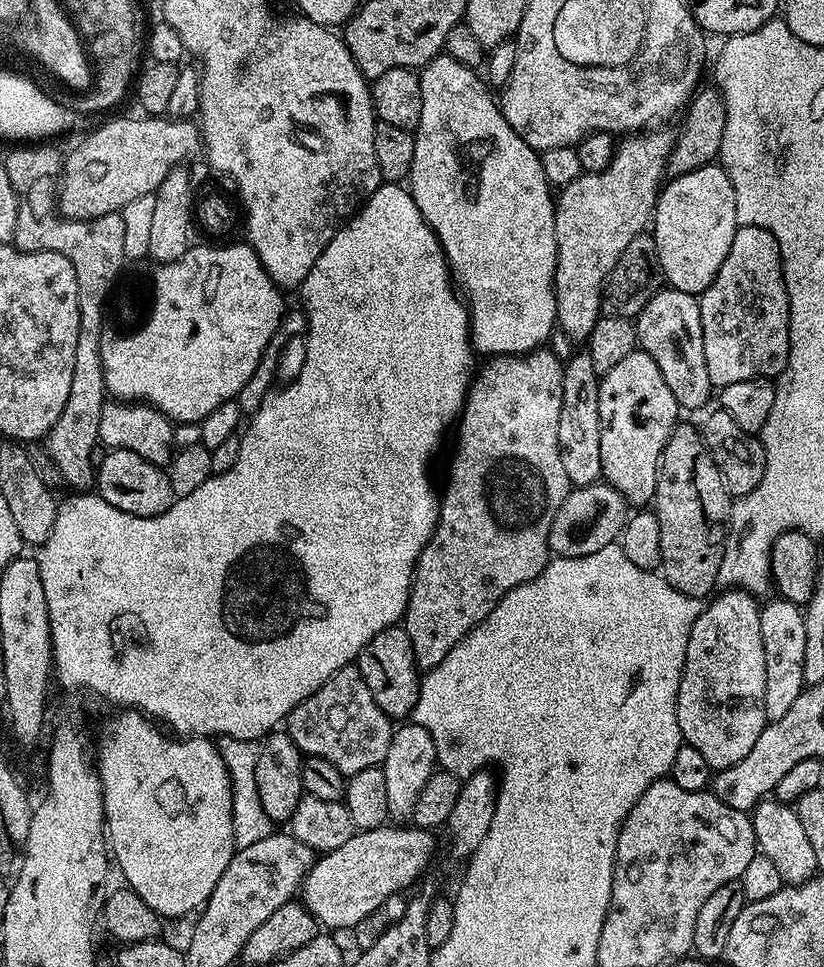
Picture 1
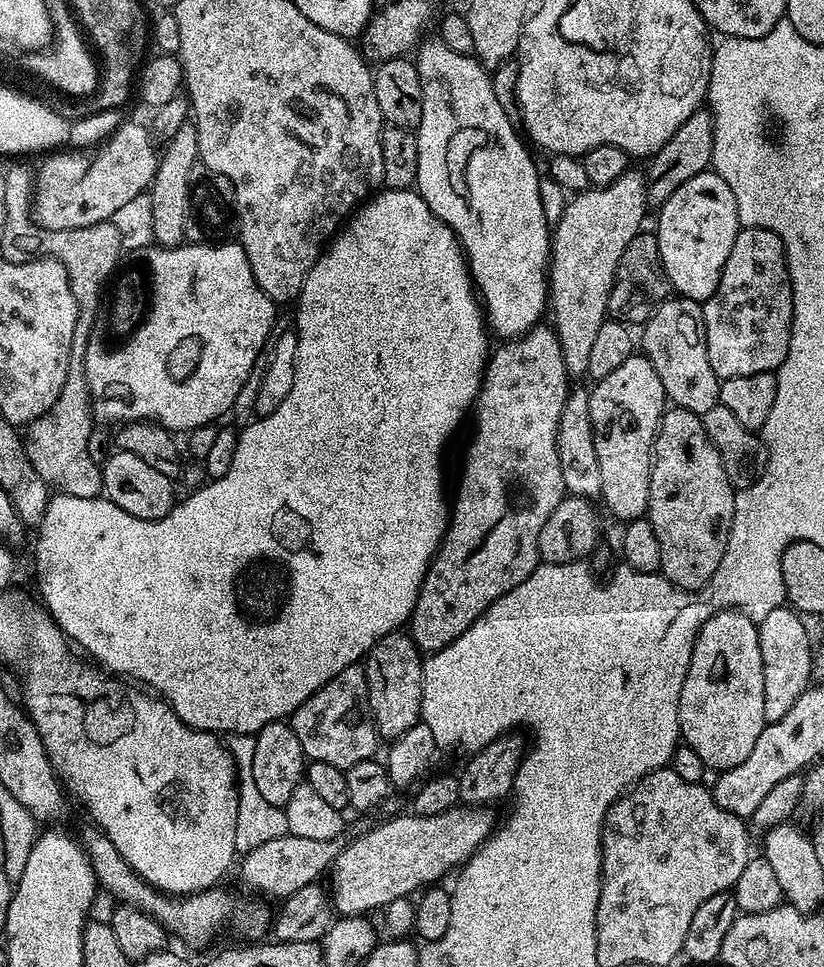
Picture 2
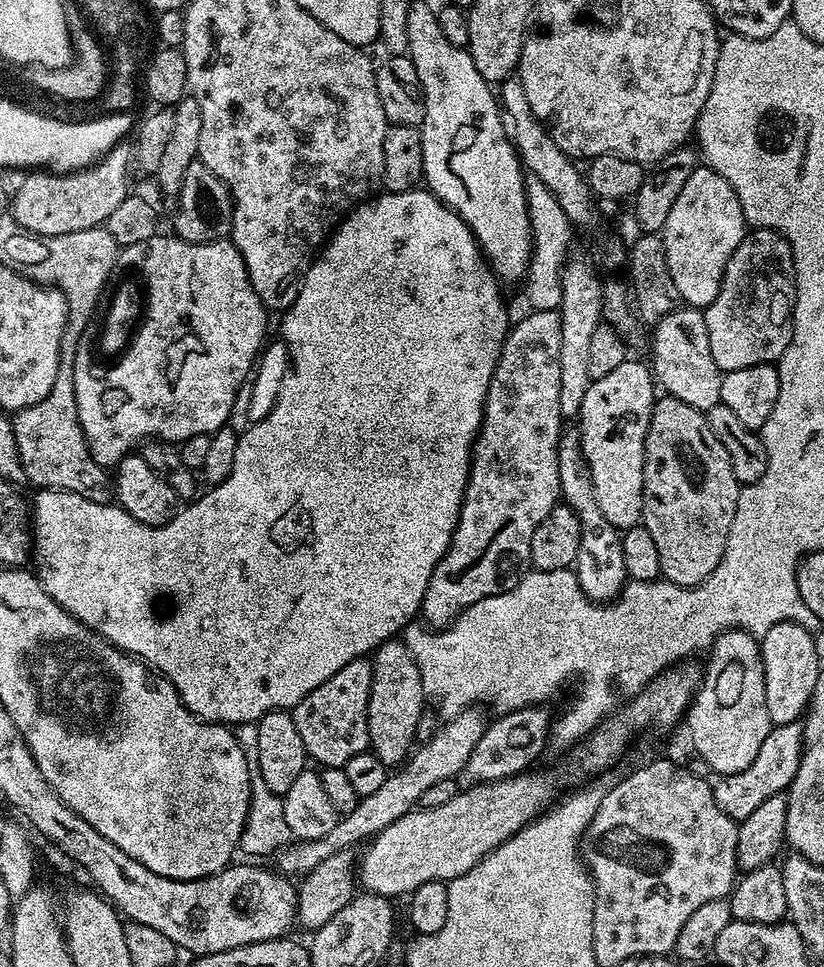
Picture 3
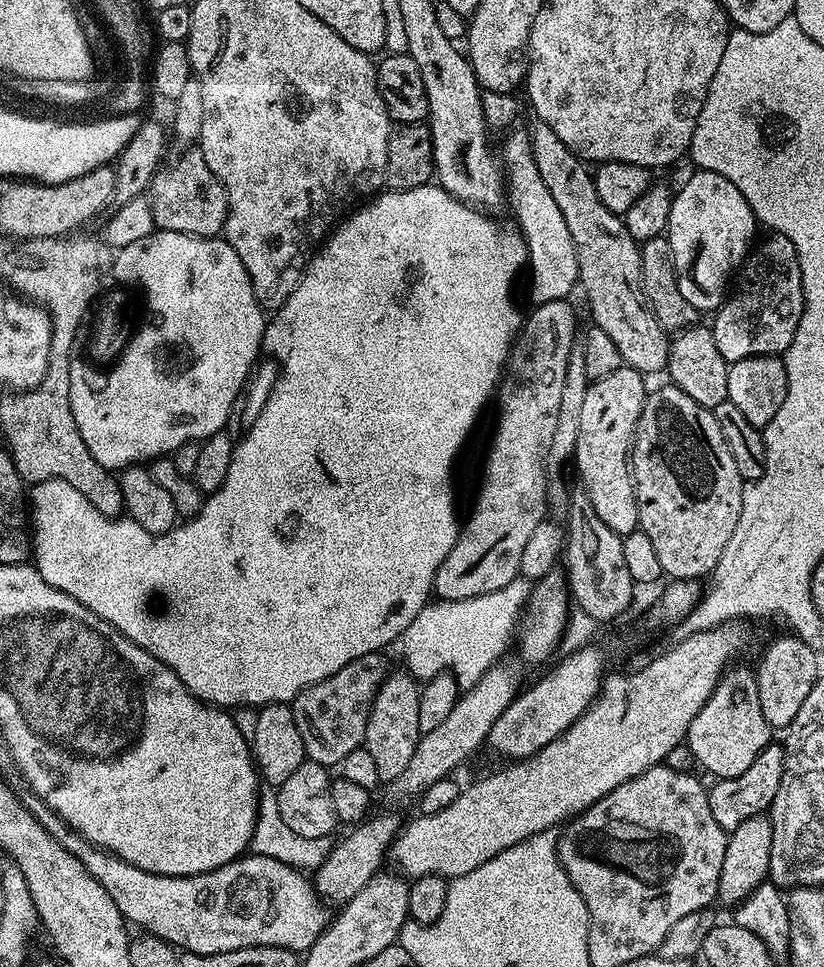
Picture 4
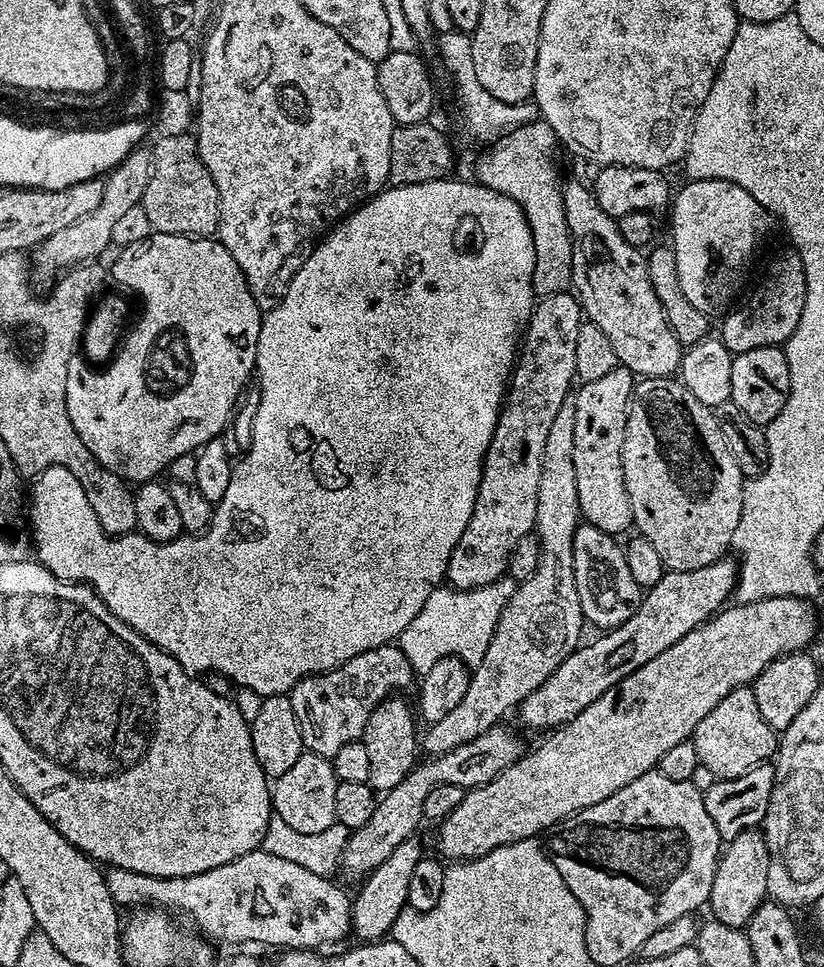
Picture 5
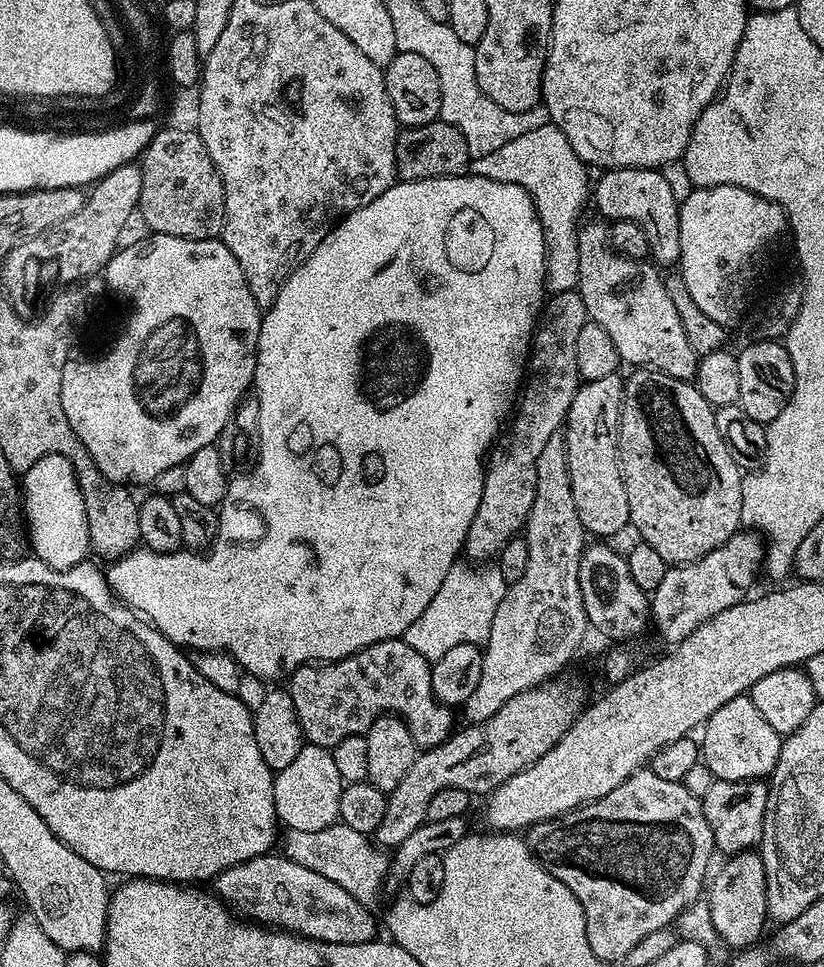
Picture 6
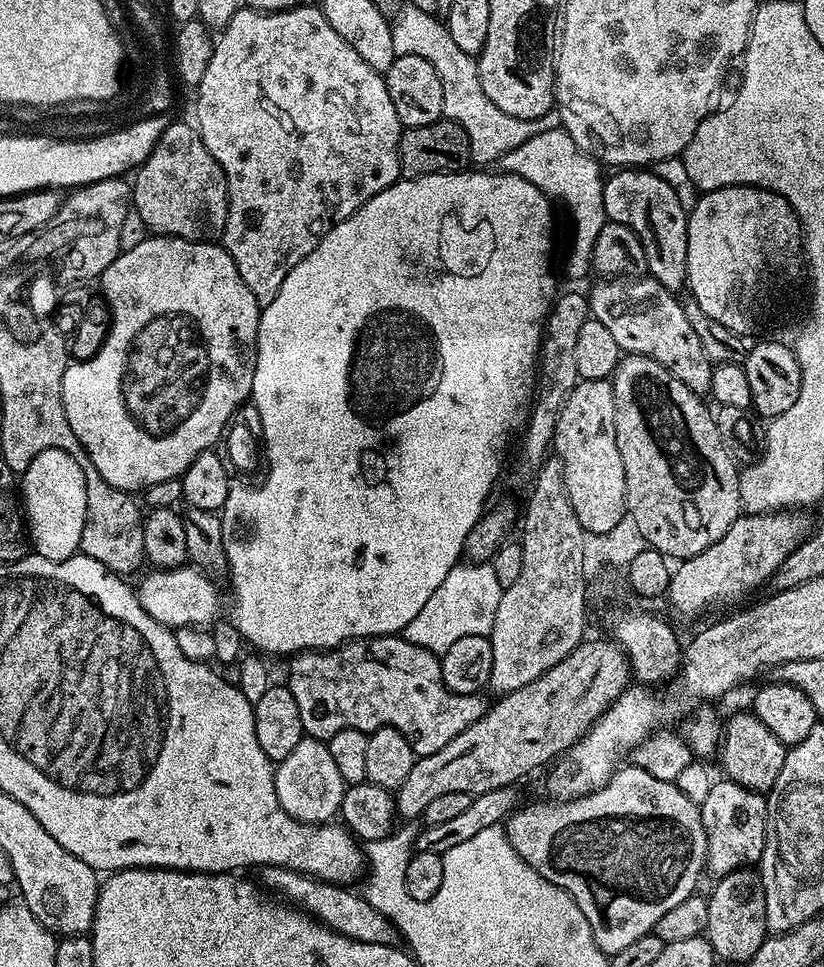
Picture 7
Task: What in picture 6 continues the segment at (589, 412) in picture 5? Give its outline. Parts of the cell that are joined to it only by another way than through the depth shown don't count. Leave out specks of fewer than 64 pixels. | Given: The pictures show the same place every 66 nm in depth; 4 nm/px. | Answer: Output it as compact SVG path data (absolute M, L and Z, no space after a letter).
M619 375L607 376L606 378L598 378L581 383L578 391L574 394L574 402L570 402L570 410L568 411L568 419L562 425L562 431L566 440L566 452L568 454L568 469L570 470L570 486L574 490L574 510L578 510L578 522L582 522L585 533L592 538L612 538L608 536L616 536L625 527L630 524L630 506L626 502L626 486L624 479L620 473L620 458L618 456L618 434L620 433L620 411L622 410L622 402L624 401L624 380Z

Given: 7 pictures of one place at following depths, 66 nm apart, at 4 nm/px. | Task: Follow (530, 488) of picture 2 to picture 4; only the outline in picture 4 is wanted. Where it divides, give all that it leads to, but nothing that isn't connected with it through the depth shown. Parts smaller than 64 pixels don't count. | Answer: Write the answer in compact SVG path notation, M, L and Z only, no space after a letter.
M559 300L558 302L542 302L541 304L535 305L531 310L532 313L525 315L523 317L520 331L516 333L515 340L512 341L512 350L508 354L508 363L504 365L502 369L502 375L500 377L500 382L498 385L498 391L494 396L494 408L496 404L496 429L492 432L492 441L488 444L488 453L484 456L484 477L480 480L480 489L476 492L476 501L472 504L472 513L468 516L468 521L465 519L460 526L460 533L458 534L458 538L456 539L456 545L454 546L454 550L450 550L450 554L446 554L446 562L442 562L442 566L438 566L438 574L434 578L434 592L439 599L442 600L461 600L462 598L474 598L478 594L490 594L494 590L502 590L502 586L506 586L506 582L510 582L511 580L517 579L520 576L520 555L522 554L522 546L526 546L526 542L530 539L530 533L535 530L540 524L543 524L546 519L546 513L544 513L544 496L546 500L546 488L544 492L544 464L546 465L546 461L548 460L548 447L550 446L550 438L552 437L552 431L554 430L554 426L556 425L556 419L558 418L558 402L562 398L562 385L566 382L566 362L570 362L570 354L572 353L574 345L578 340L578 332L576 336L576 312L571 308L571 303L568 300Z

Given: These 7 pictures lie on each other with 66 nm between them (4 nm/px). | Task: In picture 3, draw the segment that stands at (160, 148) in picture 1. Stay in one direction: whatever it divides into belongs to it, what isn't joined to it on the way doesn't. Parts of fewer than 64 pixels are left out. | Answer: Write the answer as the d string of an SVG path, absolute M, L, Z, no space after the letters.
M121 142L95 164L76 172L32 170L10 196L10 215L35 236L57 236L99 228L130 194L128 171L134 168L134 152Z

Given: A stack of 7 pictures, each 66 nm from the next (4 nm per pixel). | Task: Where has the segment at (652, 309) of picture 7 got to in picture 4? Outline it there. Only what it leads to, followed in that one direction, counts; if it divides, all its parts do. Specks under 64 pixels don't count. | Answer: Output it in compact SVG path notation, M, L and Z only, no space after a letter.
M536 118L533 121L526 128L526 135L534 166L538 166L538 174L542 174L546 190L550 190L554 202L558 202L558 210L562 210L562 218L566 218L570 238L574 238L580 275L578 284L581 289L584 287L584 296L592 311L591 323L614 341L620 359L627 367L641 374L663 373L668 366L670 336L658 318L654 318L643 297L640 244L630 238L623 219L602 206L602 198L598 198L596 181L589 165L572 153L566 142L562 142L562 138L558 138L558 134L554 134L544 120Z

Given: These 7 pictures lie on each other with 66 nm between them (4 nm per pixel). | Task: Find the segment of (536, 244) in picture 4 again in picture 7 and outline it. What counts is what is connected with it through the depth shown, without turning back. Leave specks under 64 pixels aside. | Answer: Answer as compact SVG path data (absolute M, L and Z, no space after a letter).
M563 127L542 130L527 142L522 142L510 154L498 161L501 172L514 172L526 178L538 190L542 190L553 201L564 203L568 216L572 219L572 237L568 240L568 253L564 256L564 272L572 280L580 280L592 268L594 242L606 223L602 206L602 190L606 179L605 169L599 160L589 152L582 151L565 132Z

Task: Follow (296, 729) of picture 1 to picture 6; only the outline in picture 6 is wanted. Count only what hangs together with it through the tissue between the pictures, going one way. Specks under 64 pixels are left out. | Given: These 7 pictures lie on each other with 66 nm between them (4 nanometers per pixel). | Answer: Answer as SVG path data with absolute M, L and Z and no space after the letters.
M403 638L374 642L345 660L295 668L287 677L286 691L294 698L305 741L319 748L331 750L342 738L363 736L376 719L389 714L406 722L420 750L438 746L454 731L453 709L441 704L432 689L432 664Z

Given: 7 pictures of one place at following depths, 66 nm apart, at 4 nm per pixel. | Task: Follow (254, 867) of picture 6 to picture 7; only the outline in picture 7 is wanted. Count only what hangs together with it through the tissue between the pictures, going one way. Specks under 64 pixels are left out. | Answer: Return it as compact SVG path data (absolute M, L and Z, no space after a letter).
M268 866L263 869L262 875L264 875L265 885L263 884L263 887L265 889L271 890L277 897L299 906L330 930L334 930L354 942L391 944L393 946L401 943L400 931L394 928L385 916L378 914L378 910L374 910L374 906L370 906L370 902L366 902L363 895L356 893L355 896L351 892L353 890L351 887L317 880L315 876L306 876L302 872L295 872L289 868Z

